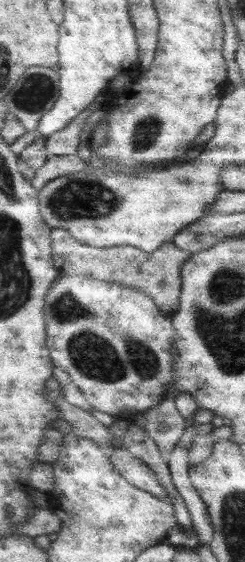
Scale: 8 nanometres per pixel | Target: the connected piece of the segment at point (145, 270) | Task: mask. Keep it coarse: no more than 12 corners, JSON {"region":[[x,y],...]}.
{"region":[[51,230],[60,273],[141,291],[167,315],[179,307],[191,255],[173,241],[147,253],[93,247]]}

